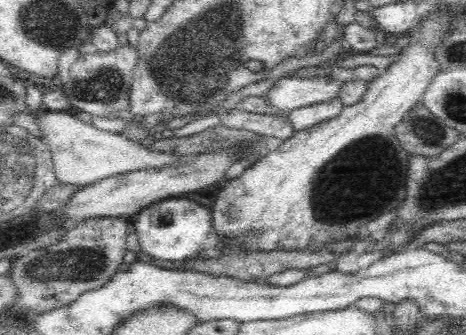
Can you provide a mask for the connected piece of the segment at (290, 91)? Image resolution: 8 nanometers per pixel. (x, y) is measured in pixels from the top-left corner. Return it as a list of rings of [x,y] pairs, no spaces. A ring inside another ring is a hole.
[[[282,77],[266,92],[263,99],[279,112],[310,106],[336,98],[342,83],[331,77]]]

